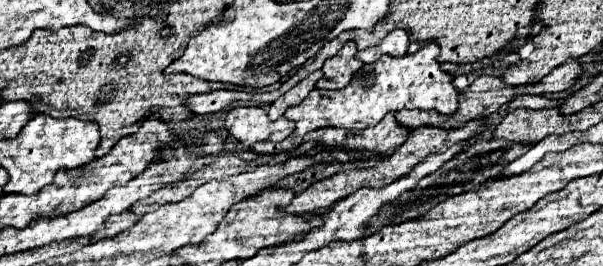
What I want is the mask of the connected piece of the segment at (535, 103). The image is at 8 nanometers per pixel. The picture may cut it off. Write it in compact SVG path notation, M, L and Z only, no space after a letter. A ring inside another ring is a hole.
M520 96L520 98L514 98L512 102L508 102L508 110L514 110L514 108L540 110L540 108L552 108L558 104L560 104L558 100L548 100L544 96Z

